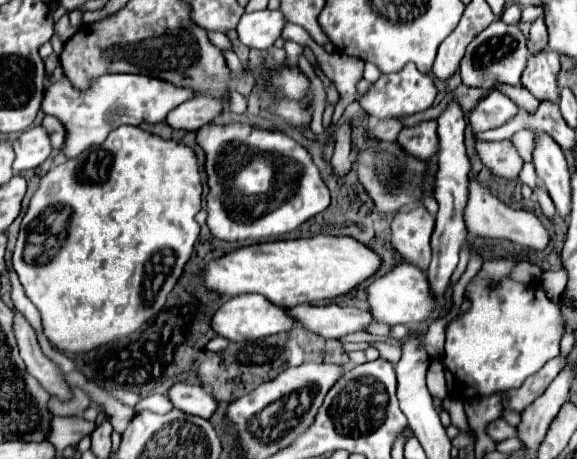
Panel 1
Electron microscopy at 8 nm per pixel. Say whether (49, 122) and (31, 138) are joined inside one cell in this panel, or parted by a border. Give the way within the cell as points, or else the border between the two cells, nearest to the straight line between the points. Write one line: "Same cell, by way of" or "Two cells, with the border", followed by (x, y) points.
Two cells, with the border (41, 126), (44, 129), (48, 130), (51, 146), (53, 147), (53, 149)

